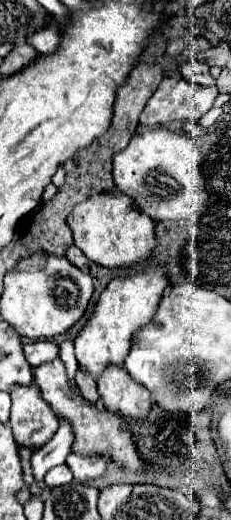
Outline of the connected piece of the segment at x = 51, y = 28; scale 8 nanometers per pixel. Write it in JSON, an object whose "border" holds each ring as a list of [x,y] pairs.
{"border":[[[47,23],[43,27],[43,31],[37,31],[33,33],[29,39],[27,39],[39,53],[53,53],[59,45],[59,33],[55,31],[55,25],[53,23]]]}

